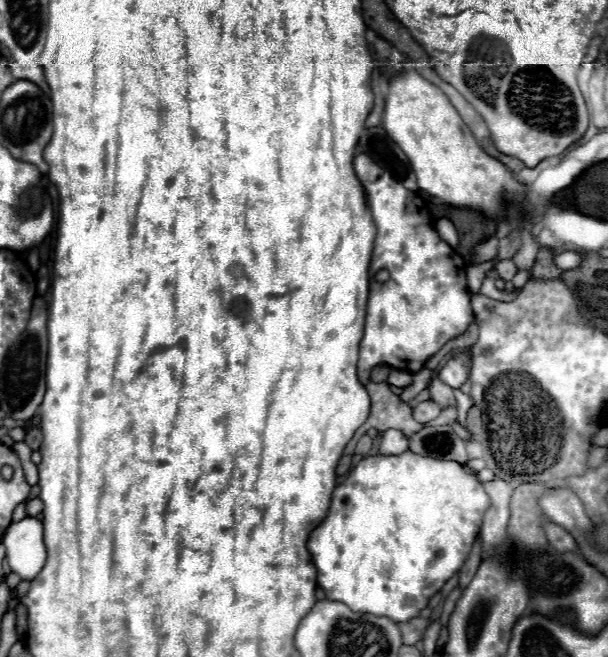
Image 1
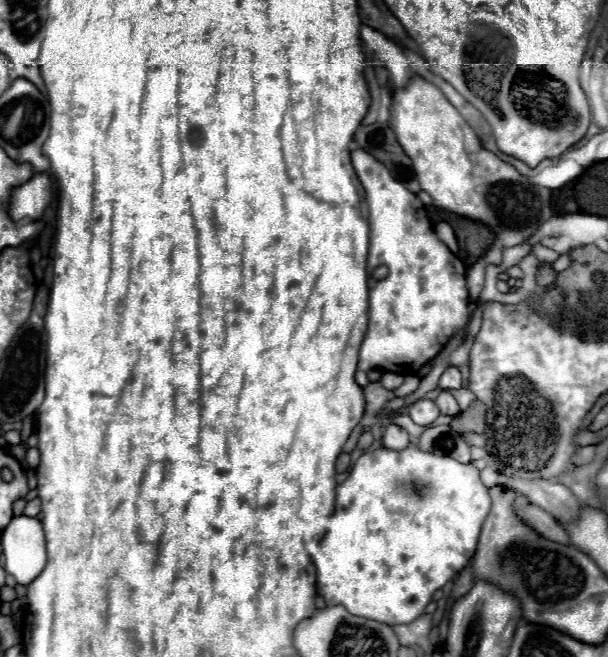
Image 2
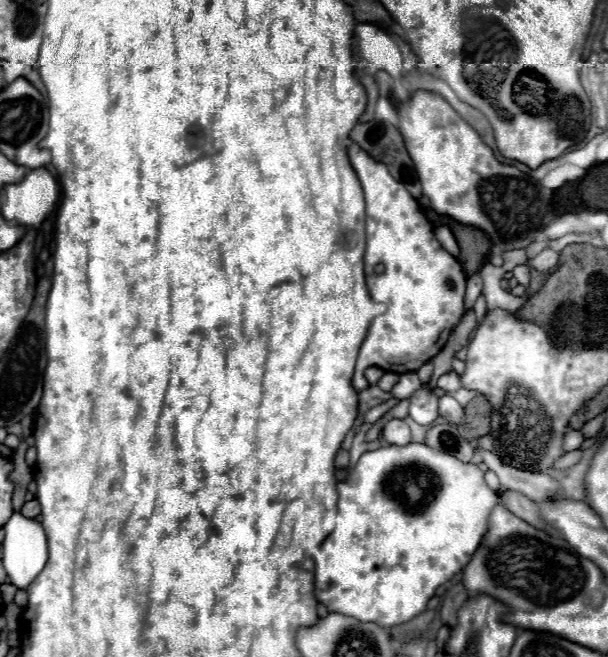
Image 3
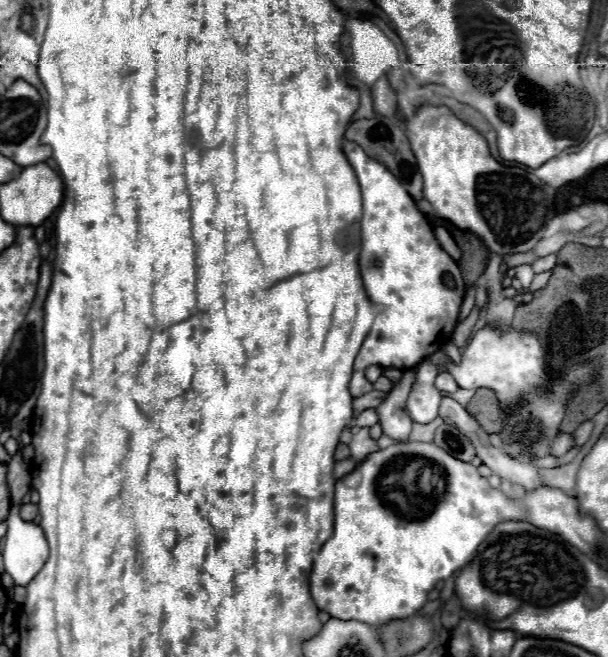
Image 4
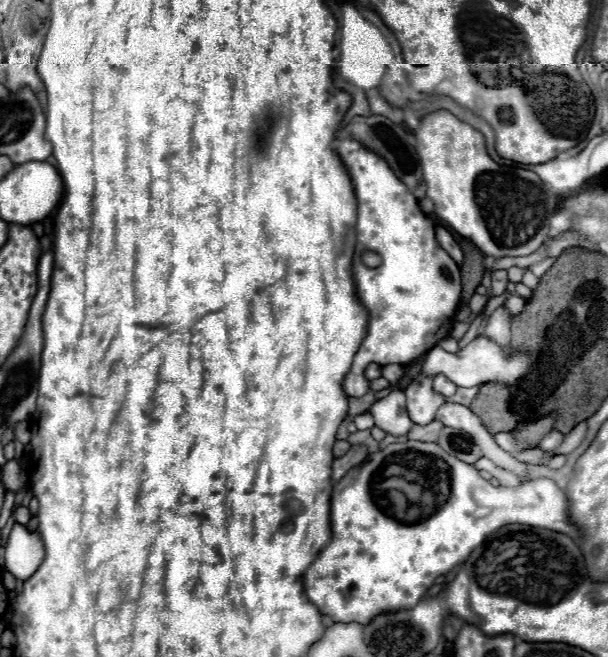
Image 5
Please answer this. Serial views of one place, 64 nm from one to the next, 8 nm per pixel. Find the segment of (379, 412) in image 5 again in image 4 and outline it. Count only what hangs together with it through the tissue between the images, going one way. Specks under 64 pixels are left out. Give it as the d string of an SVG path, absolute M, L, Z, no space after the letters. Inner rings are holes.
M404 372L402 380L390 390L388 398L384 398L384 402L380 406L376 406L378 412L378 424L382 426L382 432L394 440L406 440L410 436L410 428L412 428L412 420L410 416L404 412L404 404L408 398L408 392L414 384L414 372Z

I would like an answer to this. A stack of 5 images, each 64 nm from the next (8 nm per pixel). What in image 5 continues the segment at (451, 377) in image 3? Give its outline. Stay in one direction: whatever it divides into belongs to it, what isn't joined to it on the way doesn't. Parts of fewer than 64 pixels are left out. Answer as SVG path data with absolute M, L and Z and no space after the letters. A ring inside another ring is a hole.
M436 376L432 382L432 388L436 394L442 394L444 398L450 398L456 392L456 384L452 384L448 378L444 376Z

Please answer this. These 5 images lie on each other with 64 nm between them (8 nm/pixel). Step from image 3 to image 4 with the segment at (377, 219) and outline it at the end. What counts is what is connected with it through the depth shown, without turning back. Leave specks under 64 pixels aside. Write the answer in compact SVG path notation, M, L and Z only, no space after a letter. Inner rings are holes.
M344 140L342 150L356 174L362 194L362 248L358 264L364 292L372 304L382 306L382 312L374 318L374 324L360 346L348 382L350 394L358 398L370 392L370 384L364 376L364 370L370 364L406 370L444 346L458 324L458 312L464 300L464 280L458 264L440 248L430 222L418 210L414 198L400 180L396 180L384 164L370 158L356 142ZM374 258L378 258L382 266L374 266Z

